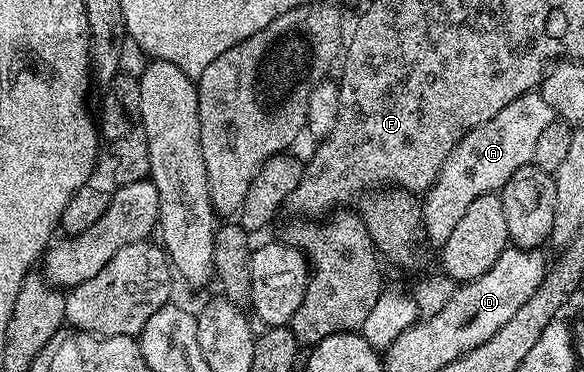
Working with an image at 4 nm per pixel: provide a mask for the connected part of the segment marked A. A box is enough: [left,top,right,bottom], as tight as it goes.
[420,91,553,246]

